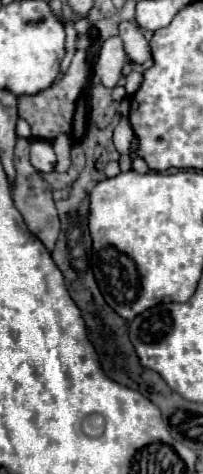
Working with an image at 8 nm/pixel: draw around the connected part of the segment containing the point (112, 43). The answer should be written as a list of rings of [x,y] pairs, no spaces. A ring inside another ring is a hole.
[[[110,37],[102,43],[98,61],[94,65],[94,73],[100,77],[104,87],[116,87],[122,77],[122,67],[126,63],[126,51],[120,37]]]

